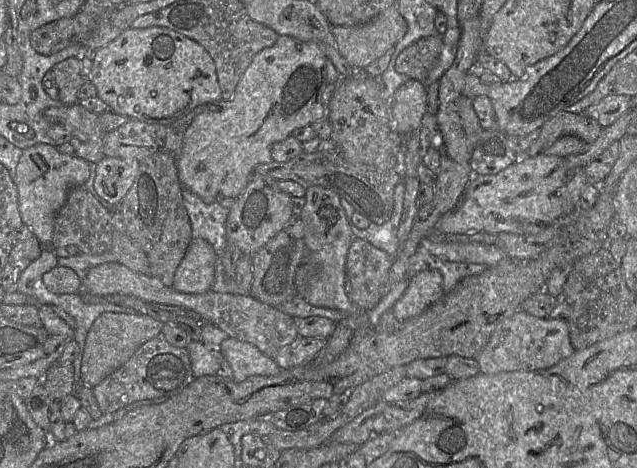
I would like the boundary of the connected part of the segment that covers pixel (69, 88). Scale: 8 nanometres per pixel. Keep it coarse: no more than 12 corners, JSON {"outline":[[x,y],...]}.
{"outline":[[70,57],[53,68],[58,100],[78,102],[85,80],[81,60]]}

